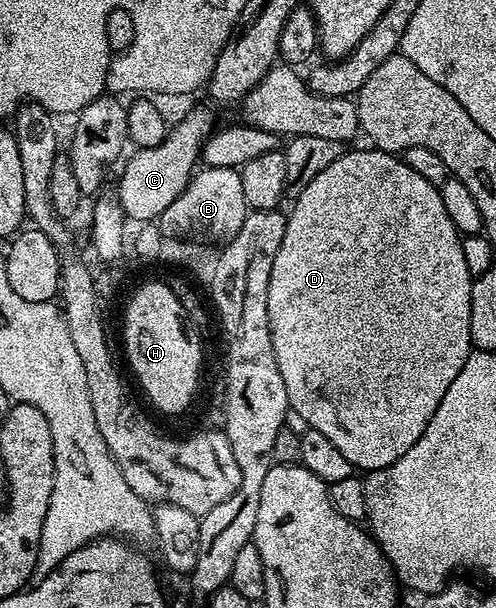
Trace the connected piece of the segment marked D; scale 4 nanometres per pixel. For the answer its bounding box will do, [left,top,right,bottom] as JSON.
[267,147,475,471]

